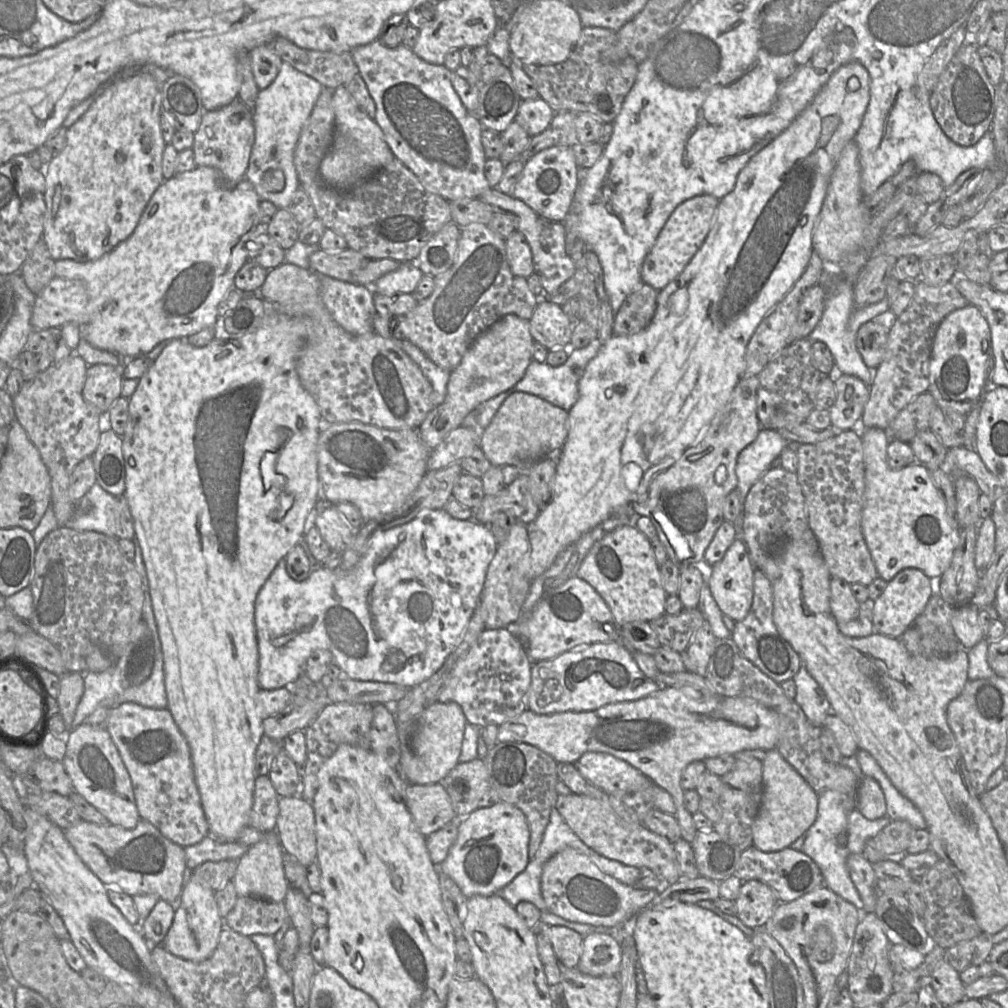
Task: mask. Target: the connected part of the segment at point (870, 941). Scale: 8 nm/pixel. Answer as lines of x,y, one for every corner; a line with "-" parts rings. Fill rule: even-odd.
865,913
856,927
846,968
848,989
855,1006
881,1005
895,991
895,973
889,960
891,945
876,914

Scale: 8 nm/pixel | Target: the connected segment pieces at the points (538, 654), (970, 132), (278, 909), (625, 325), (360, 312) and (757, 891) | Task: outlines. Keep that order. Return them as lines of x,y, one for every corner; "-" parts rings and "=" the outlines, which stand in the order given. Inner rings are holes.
577,576
548,590
529,615
520,617
512,626
512,633
522,642
532,663
550,660
566,651
597,642
621,642
620,630
621,626
603,598
=
965,43
939,76
929,98
935,120
945,135
960,146
972,146
991,128
996,108
995,87
978,55
978,46
=
254,896
238,897
234,907
224,917
224,925
244,935
274,936
289,918
284,902
273,902
=
642,284
631,293
614,315
613,333
633,335
644,330
655,314
658,292
=
318,274
320,297
333,319
353,335
374,332
372,321
376,314
374,292
370,287
347,283
=
760,880
743,881
736,902
736,916
748,927
765,927
779,904
774,890

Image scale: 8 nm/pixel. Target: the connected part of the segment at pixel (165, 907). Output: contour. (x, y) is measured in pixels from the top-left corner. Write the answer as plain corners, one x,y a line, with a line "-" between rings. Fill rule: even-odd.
159,899
149,915
140,924
139,930
151,945
160,945
167,935
175,915
175,907

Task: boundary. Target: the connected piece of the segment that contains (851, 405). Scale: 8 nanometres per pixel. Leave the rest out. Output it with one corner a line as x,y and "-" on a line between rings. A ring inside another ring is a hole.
837,371
834,384
837,398
829,408
831,427
838,431
851,430
861,421
870,395
869,385
855,376

